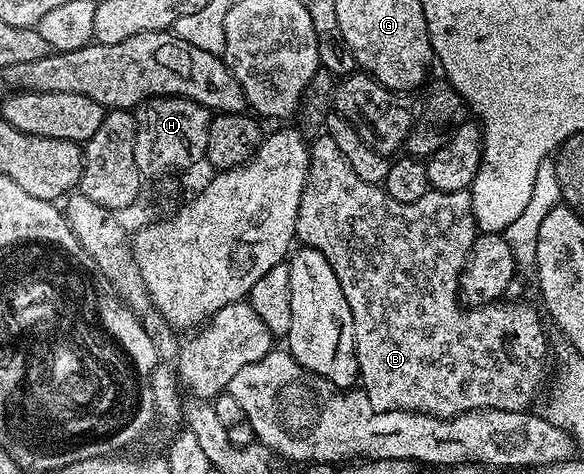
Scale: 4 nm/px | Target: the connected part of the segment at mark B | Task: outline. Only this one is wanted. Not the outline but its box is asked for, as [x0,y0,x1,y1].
[295,135,553,417]

